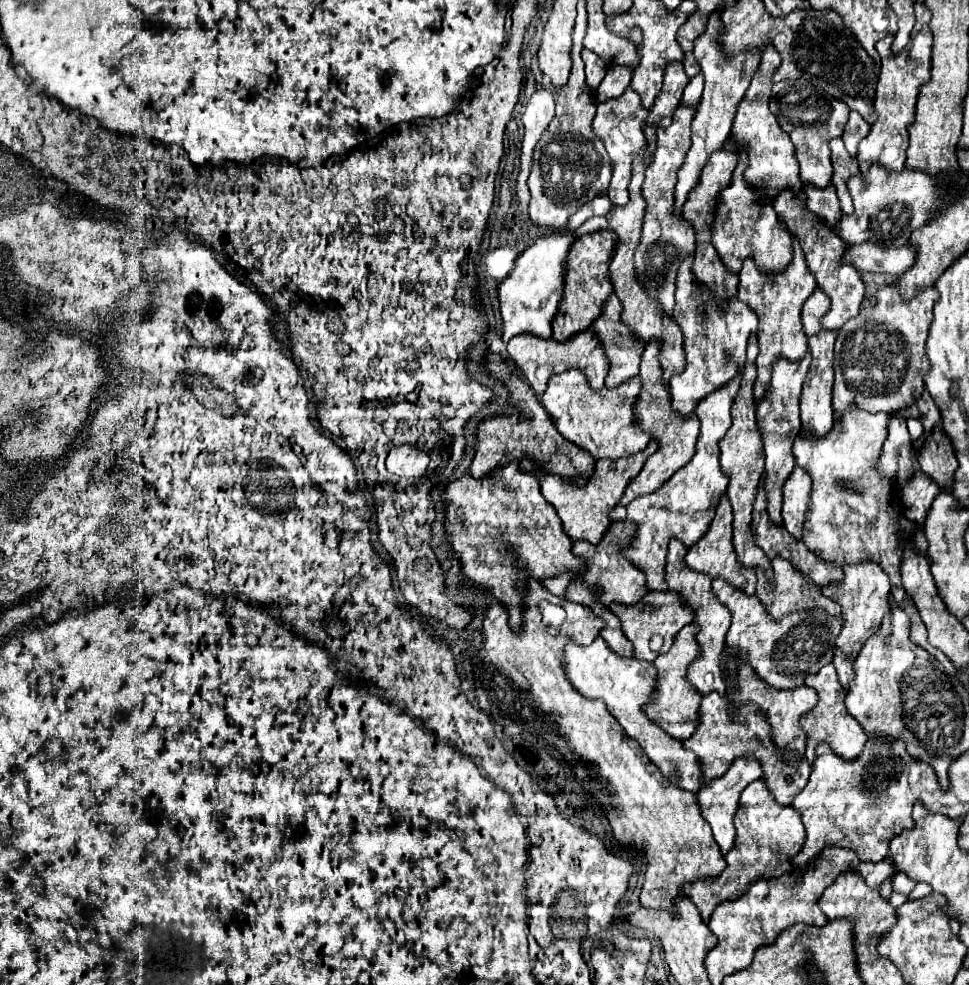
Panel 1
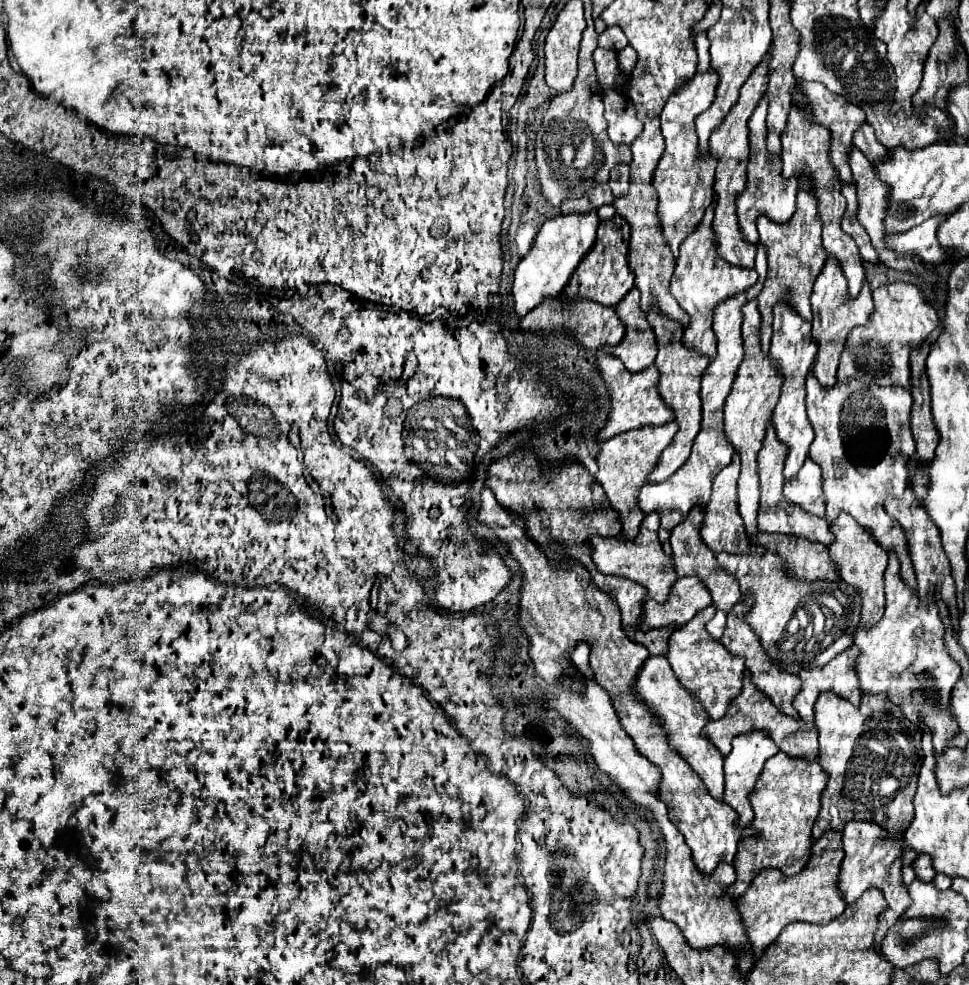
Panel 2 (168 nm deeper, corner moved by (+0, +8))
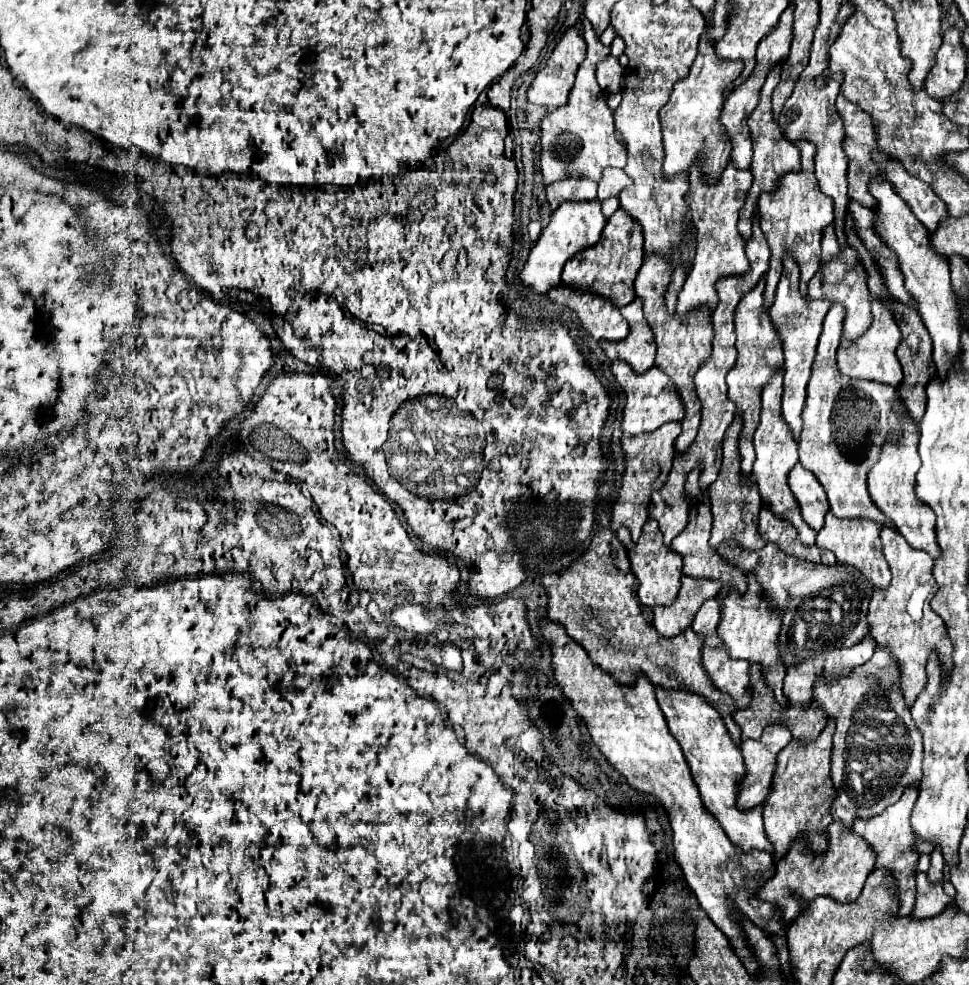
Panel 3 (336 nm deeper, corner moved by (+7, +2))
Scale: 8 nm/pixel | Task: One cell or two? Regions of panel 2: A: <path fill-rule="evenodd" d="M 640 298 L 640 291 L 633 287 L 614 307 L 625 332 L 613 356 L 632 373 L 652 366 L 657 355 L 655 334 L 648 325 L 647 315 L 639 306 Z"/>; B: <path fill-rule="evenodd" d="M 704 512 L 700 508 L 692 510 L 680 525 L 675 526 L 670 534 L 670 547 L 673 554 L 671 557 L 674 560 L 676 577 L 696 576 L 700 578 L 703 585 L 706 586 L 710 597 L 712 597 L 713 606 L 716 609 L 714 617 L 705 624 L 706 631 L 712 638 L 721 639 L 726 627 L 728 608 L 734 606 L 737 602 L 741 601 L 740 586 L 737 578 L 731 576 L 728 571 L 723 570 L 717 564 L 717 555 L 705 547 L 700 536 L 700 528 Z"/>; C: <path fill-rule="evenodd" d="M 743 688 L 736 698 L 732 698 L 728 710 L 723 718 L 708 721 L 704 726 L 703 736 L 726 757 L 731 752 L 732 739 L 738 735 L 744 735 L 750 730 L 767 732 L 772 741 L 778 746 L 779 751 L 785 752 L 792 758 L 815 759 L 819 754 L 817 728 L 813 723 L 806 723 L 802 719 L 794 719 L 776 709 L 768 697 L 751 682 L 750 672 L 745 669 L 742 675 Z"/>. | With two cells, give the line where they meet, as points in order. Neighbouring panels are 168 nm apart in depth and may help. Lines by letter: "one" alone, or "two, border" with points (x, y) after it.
A: one
B: one
C: one

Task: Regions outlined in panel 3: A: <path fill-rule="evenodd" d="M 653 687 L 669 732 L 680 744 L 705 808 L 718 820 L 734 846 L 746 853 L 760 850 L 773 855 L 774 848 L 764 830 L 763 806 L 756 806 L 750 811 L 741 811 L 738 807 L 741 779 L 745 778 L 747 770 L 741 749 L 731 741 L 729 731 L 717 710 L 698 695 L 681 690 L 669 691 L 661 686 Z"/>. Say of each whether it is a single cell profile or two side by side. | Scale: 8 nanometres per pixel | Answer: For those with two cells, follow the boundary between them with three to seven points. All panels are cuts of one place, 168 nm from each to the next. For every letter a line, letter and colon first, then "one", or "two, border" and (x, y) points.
A: one

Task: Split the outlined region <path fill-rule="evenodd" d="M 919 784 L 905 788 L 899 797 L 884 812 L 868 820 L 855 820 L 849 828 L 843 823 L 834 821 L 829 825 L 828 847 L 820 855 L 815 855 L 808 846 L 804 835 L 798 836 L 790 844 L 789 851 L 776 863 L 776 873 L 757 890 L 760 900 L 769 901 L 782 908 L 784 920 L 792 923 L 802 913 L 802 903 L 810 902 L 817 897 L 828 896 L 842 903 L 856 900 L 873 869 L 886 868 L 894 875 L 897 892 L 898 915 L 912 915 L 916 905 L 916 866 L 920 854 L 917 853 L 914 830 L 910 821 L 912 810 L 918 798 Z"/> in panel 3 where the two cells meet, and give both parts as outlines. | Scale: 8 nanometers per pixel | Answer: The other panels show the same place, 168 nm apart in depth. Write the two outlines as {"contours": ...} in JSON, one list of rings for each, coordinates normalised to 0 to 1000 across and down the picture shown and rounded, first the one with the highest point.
{"contours":[[[[948,796],[934,800],[932,807],[928,809],[926,814],[923,814],[912,824],[906,828],[896,830],[896,832],[882,832],[880,836],[880,844],[889,848],[890,852],[897,856],[898,860],[902,861],[902,866],[905,868],[905,873],[902,874],[902,882],[914,881],[923,888],[924,905],[926,906],[927,929],[941,929],[943,919],[945,919],[945,879],[948,875],[949,867],[946,866],[945,853],[946,848],[943,848],[943,843],[939,834],[941,822],[947,810]]],[[[861,834],[856,838],[853,849],[854,860],[846,868],[841,868],[829,847],[824,849],[815,857],[812,867],[802,874],[800,889],[780,906],[784,914],[797,916],[807,922],[812,938],[828,927],[828,917],[837,917],[843,911],[854,910],[869,917],[883,914],[889,909],[897,886],[902,882],[902,874],[905,873],[902,861],[879,841]]]]}

